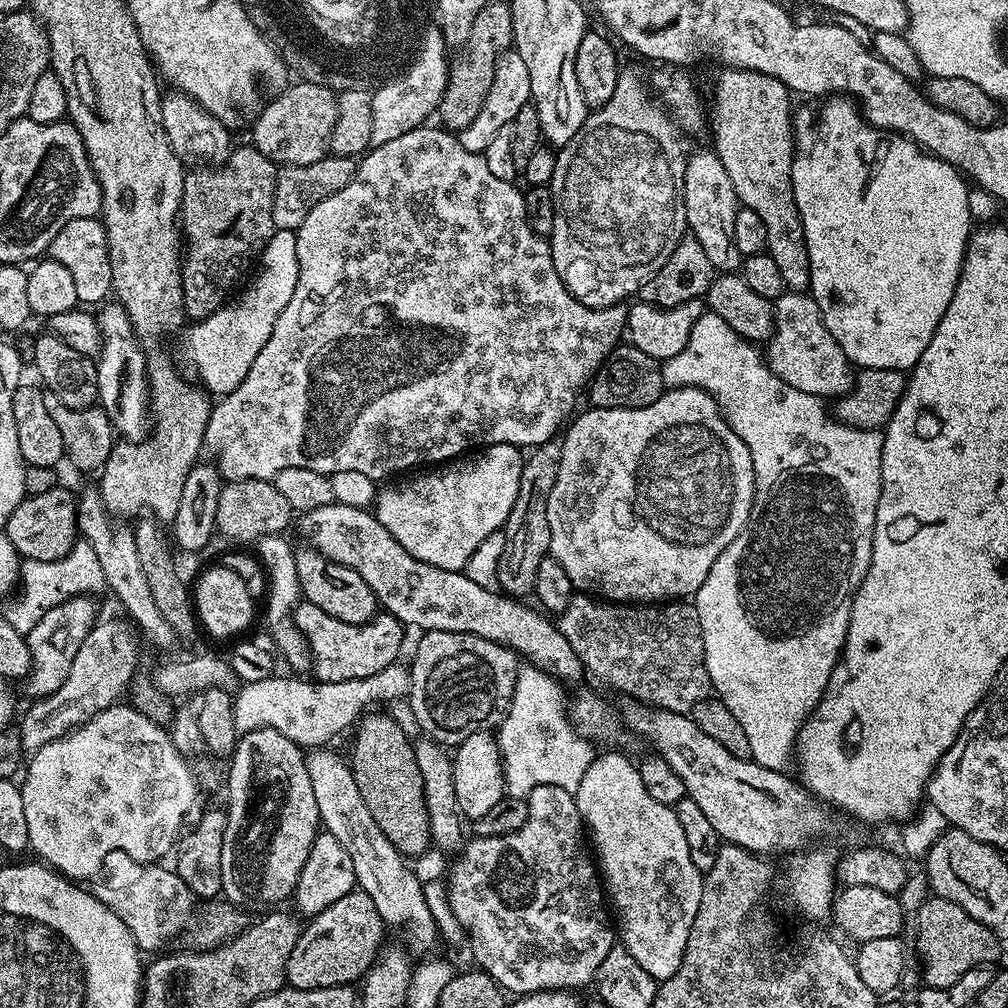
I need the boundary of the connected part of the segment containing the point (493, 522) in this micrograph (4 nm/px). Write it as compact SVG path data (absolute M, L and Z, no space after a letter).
M490 444L465 454L455 460L441 462L427 470L409 475L408 481L397 479L389 488L381 487L376 493L374 514L390 534L414 558L442 570L458 572L468 567L468 559L490 538L490 534L501 531L508 521L510 510L514 510L514 498L518 498L518 486L522 478L525 453L515 444Z

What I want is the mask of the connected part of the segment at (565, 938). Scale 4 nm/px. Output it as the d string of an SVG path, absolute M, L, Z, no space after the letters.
M538 786L526 799L528 817L519 830L510 833L509 836L476 836L461 847L455 857L457 860L456 865L452 868L452 873L448 878L446 877L449 904L453 908L455 918L466 933L467 942L469 940L472 943L472 956L480 963L477 965L487 972L490 978L494 978L505 993L527 994L529 992L580 990L576 988L582 987L583 984L591 985L595 981L598 966L602 966L602 958L606 958L606 954L610 954L614 946L614 924L613 921L612 924L608 921L610 908L606 903L606 892L602 887L597 865L590 855L589 845L586 843L584 820L580 817L575 795L562 790L562 786Z

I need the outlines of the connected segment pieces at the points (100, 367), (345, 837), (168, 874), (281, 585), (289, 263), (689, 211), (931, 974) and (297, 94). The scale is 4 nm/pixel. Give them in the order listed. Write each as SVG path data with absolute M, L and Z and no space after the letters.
M105 302L95 313L100 331L100 355L95 361L98 374L98 404L110 418L113 429L125 441L144 439L150 431L150 393L148 391L148 358L142 341L132 329L126 310L118 302Z
M321 746L309 751L306 756L310 786L314 786L314 802L318 802L320 823L350 853L359 891L374 898L374 906L378 906L378 914L384 919L385 925L392 927L393 924L400 928L404 924L403 939L409 953L431 953L428 951L438 943L438 933L423 896L422 880L404 865L407 864L405 857L400 855L390 838L382 834L382 826L374 822L374 814L370 814L362 793L358 790L358 782L354 782L349 761L342 760L332 750L331 747Z
M114 850L104 859L104 871L98 880L100 885L94 888L97 898L126 922L126 930L130 930L134 942L144 954L164 950L159 948L166 947L171 936L178 935L193 923L194 897L191 890L176 871L164 866L160 862L143 864L122 850Z
M287 535L264 536L254 545L255 555L264 568L264 574L268 577L266 589L266 601L268 600L268 632L276 643L275 651L279 659L289 664L291 671L296 674L307 673L312 667L312 651L308 646L308 640L298 630L294 613L296 605L301 603L302 593L298 582L298 566L296 565L296 548L287 540Z
M277 228L260 254L258 268L261 268L261 272L241 294L237 304L225 303L214 314L197 319L193 328L188 326L183 329L184 341L180 348L184 351L184 360L196 371L195 379L213 397L219 398L233 392L242 378L250 374L254 358L262 354L262 346L266 346L274 330L274 322L278 322L278 314L286 310L286 302L290 302L294 286L298 286L298 246L293 229Z
M715 151L696 152L687 157L688 165L684 171L684 205L688 232L706 250L713 269L720 274L732 274L739 269L742 257L738 246L734 246L734 218L738 201L734 182L726 174L726 166L716 157Z
M929 895L928 901L918 911L915 955L918 957L923 983L929 988L954 986L954 982L958 982L966 970L995 965L995 960L1000 956L1000 948L1002 941L989 928L970 918L962 906L954 906L954 902L946 898Z
M289 83L264 109L252 128L251 147L256 148L277 166L309 165L329 151L328 139L338 118L337 93L322 85Z

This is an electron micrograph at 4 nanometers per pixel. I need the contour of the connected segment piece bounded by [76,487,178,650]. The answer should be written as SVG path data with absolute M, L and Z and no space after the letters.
M92 487L79 495L76 522L79 535L90 543L98 555L105 585L114 590L129 616L138 622L154 645L164 650L170 649L173 645L176 646L178 641L174 630L166 622L166 618L162 617L161 611L155 605L154 598L151 597L150 586L147 585L146 574L142 571L132 531L129 527L119 526L121 523L109 514L101 500L99 489Z

